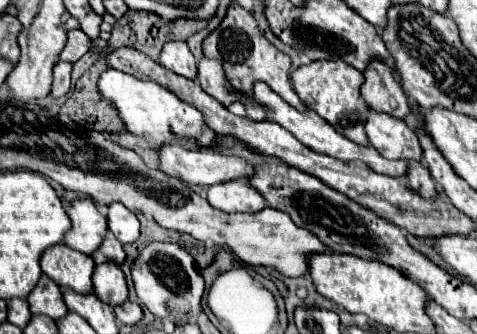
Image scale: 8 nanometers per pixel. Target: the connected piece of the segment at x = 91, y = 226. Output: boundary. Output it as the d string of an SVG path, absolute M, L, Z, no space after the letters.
M76 199L68 203L64 211L72 221L70 231L64 235L64 243L76 251L92 255L92 251L100 247L104 233L108 233L104 215L90 199Z

